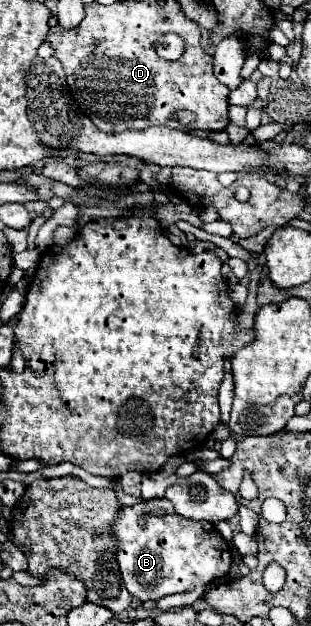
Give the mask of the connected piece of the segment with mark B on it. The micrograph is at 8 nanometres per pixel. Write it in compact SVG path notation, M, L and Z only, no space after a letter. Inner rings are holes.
M167 498L143 500L135 506L123 508L115 520L113 532L119 540L117 562L123 582L131 596L143 602L207 586L219 576L219 568L231 568L233 562L227 542L211 522L197 522L175 514ZM151 510L163 510L165 514L155 516ZM139 516L145 516L145 526L139 524Z

